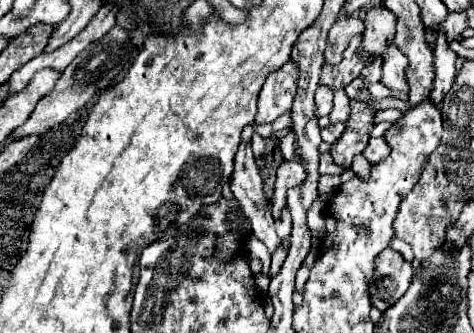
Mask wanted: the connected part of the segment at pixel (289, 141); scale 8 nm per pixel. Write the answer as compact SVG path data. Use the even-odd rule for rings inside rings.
M291 131L288 135L280 138L280 141L280 149L285 160L291 160L297 163L301 163L301 160L297 159L294 154L295 136L293 132Z

